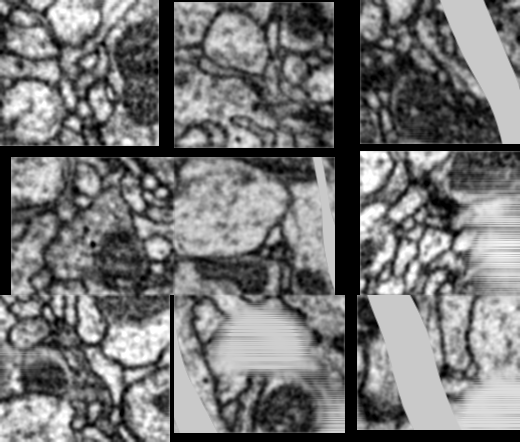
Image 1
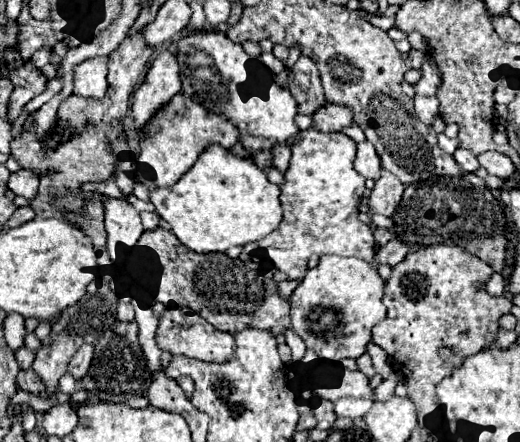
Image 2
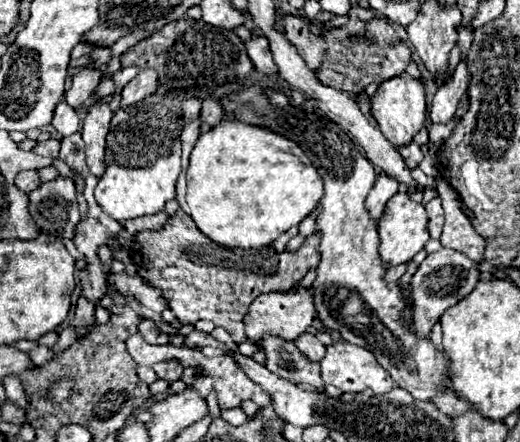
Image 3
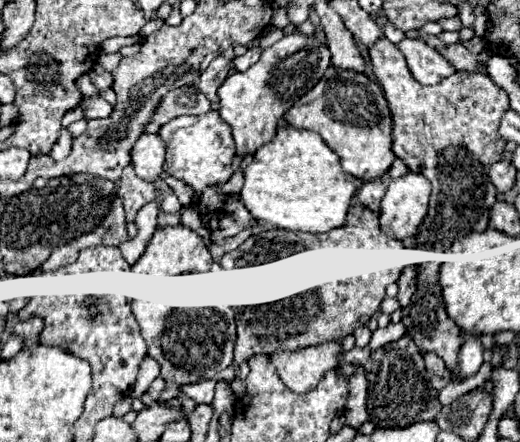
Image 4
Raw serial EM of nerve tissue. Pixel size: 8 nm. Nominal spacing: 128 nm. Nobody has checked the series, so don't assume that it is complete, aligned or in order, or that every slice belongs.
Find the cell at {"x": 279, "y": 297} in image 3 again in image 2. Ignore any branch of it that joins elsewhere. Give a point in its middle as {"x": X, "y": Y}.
{"x": 181, "y": 332}

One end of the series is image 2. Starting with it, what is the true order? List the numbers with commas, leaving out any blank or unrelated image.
2, 4, 1, 3

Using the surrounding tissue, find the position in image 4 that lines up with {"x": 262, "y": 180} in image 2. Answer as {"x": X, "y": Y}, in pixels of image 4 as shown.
{"x": 260, "y": 158}

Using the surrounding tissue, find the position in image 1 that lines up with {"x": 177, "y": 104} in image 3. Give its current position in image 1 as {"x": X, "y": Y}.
{"x": 364, "y": 115}

